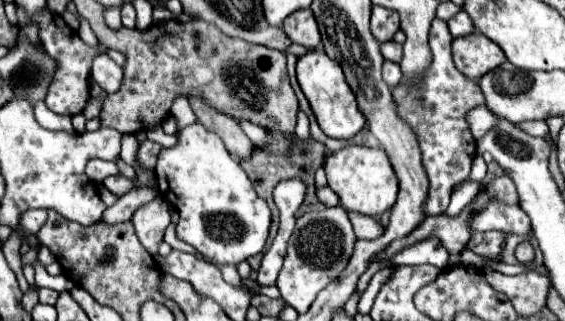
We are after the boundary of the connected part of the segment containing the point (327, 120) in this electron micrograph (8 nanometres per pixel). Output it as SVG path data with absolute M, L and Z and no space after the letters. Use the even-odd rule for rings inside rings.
M310 50L308 54L300 56L296 64L296 74L298 84L304 96L308 98L312 112L324 134L328 134L330 138L352 138L364 128L366 118L360 112L356 96L344 78L342 66L336 60L330 60L324 50Z

